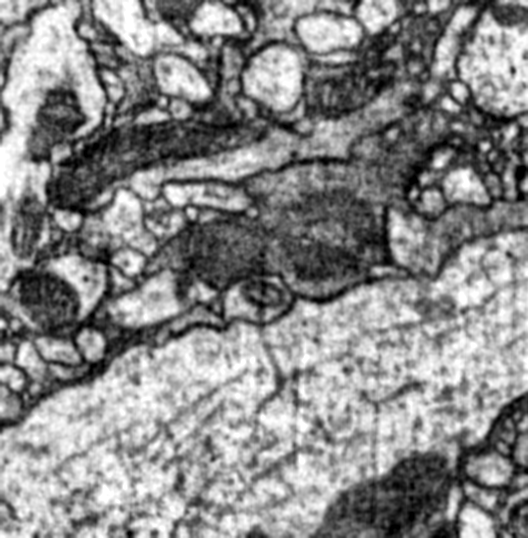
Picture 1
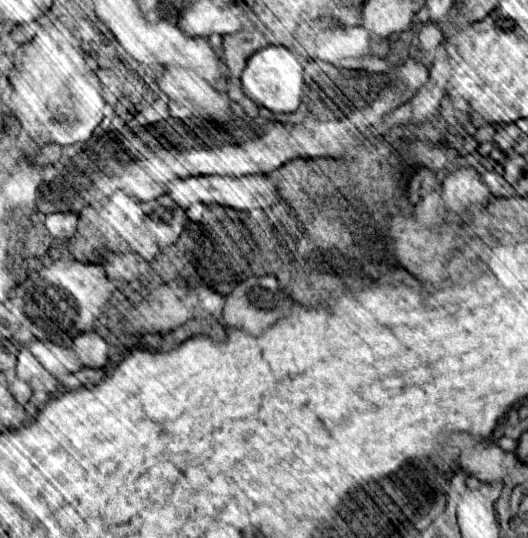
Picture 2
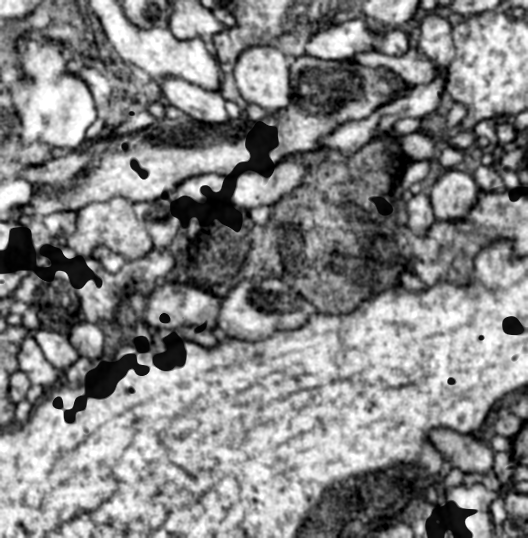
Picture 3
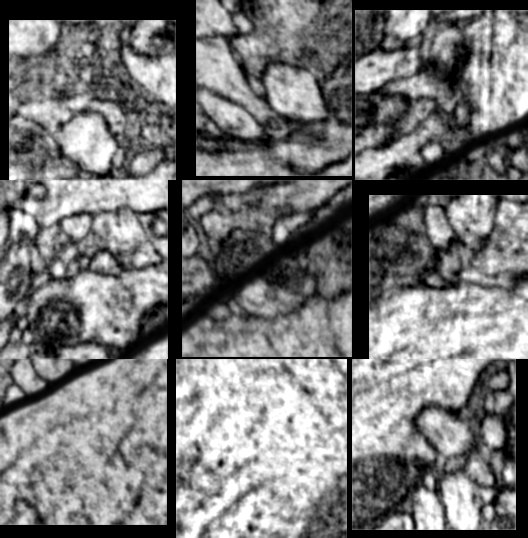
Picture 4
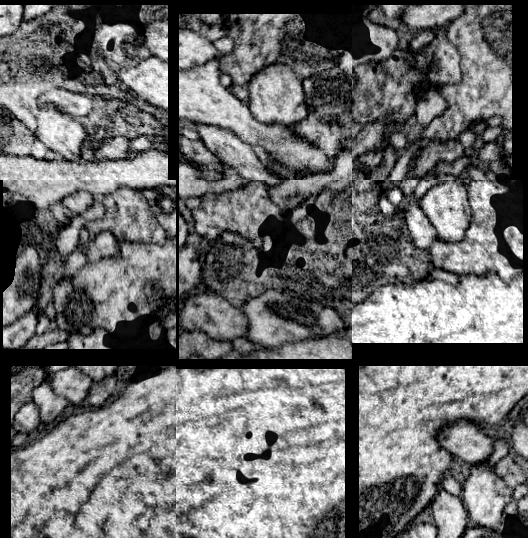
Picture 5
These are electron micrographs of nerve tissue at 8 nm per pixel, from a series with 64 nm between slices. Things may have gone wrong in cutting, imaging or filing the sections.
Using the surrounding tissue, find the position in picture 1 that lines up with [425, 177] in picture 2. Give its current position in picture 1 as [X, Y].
[423, 177]

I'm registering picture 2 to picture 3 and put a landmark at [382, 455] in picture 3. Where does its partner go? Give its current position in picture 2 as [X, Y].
[392, 457]

